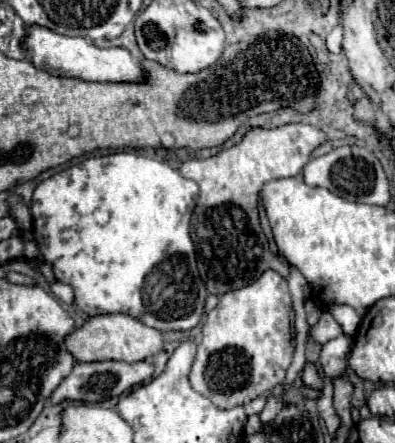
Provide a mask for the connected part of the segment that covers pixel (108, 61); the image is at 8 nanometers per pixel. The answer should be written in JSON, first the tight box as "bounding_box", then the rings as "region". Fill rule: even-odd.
{"bounding_box":[24,26,148,82],"region":[[[40,26],[30,28],[28,36],[24,38],[24,46],[36,68],[56,76],[70,76],[86,82],[144,82],[148,76],[142,62],[134,60],[126,48],[98,48],[90,42],[84,42],[82,38],[62,36]]]}

